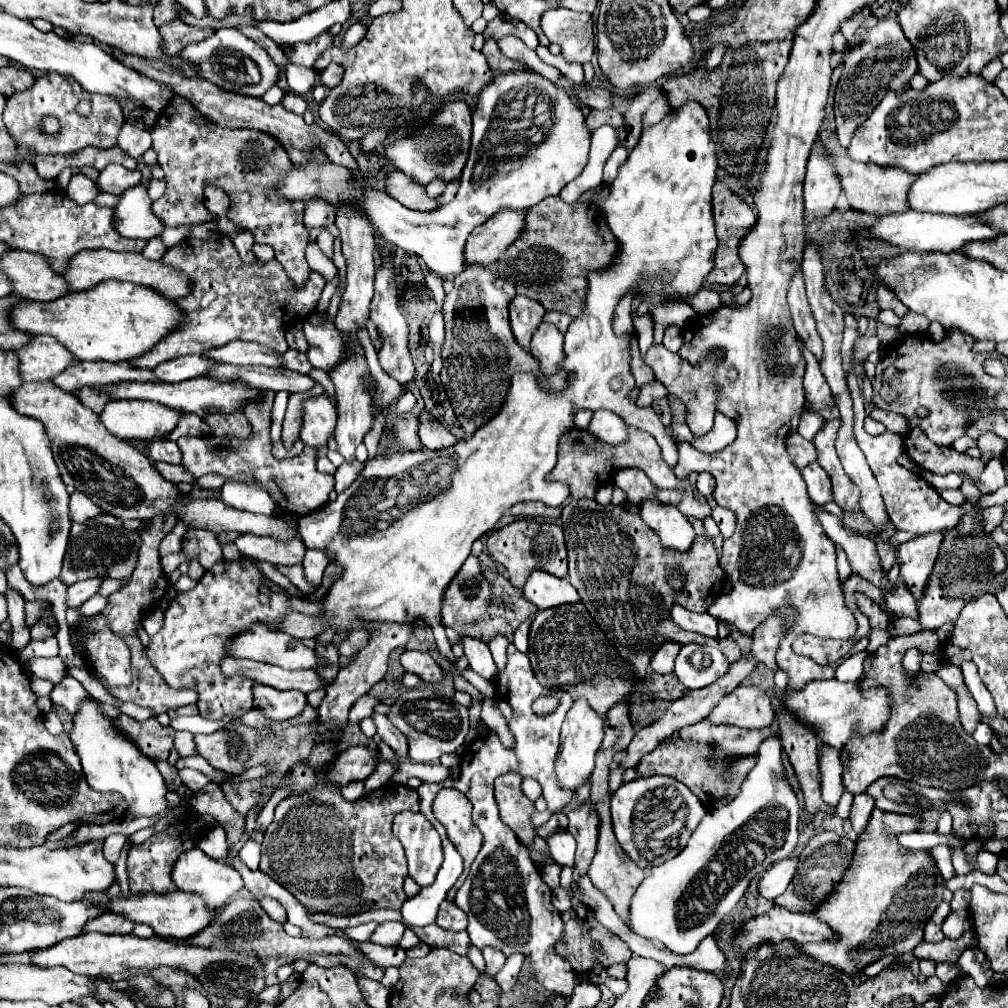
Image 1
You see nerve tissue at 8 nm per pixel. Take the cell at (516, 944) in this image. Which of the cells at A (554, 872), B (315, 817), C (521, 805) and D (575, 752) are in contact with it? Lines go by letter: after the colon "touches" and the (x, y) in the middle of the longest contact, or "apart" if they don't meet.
A: touches (544, 881)
B: touches (419, 799)
C: touches (499, 808)
D: touches (557, 752)

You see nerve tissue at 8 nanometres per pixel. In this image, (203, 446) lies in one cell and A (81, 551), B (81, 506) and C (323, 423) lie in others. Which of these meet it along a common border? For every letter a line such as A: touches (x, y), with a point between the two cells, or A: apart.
A: apart
B: apart
C: touches (312, 445)

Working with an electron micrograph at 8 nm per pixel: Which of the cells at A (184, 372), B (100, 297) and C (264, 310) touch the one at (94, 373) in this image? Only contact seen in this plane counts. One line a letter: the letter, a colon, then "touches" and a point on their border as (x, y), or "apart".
A: touches (153, 374)
B: touches (103, 360)
C: touches (138, 367)

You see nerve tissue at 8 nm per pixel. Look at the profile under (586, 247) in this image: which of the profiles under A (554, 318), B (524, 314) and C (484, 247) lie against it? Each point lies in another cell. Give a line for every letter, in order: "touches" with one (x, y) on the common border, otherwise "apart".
A: touches (561, 312)
B: touches (533, 299)
C: touches (513, 240)

